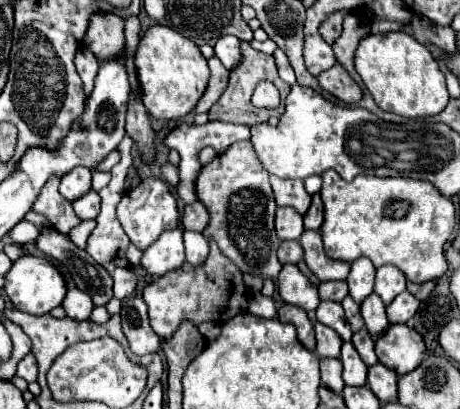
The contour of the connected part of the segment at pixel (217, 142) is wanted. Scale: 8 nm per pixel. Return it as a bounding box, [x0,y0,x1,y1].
[163,121,249,203]

